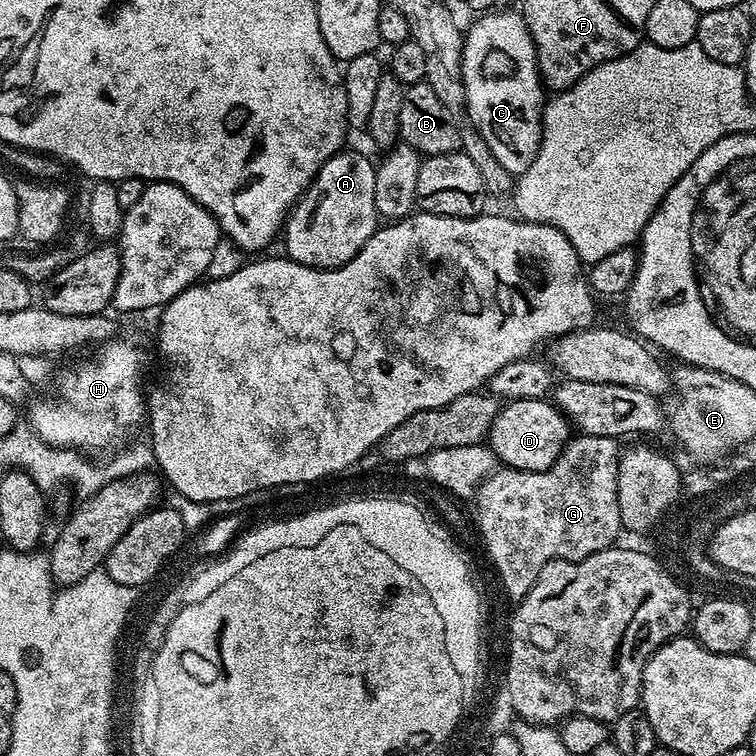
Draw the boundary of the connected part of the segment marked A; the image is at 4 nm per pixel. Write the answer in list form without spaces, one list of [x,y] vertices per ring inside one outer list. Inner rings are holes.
[[[341,150],[332,155],[320,167],[304,195],[293,204],[282,229],[282,240],[284,236],[284,244],[288,247],[287,259],[321,270],[343,268],[359,254],[362,246],[366,246],[368,239],[376,233],[378,227],[378,213],[374,206],[376,164],[373,161],[368,161],[360,152],[348,151]]]

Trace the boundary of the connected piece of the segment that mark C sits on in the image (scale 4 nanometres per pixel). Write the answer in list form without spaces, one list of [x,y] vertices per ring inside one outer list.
[[[492,10],[480,14],[472,25],[467,25],[464,32],[464,53],[462,54],[462,74],[466,86],[466,116],[469,116],[471,127],[486,142],[490,154],[498,158],[502,170],[519,178],[536,160],[540,148],[540,135],[544,125],[544,105],[546,89],[540,78],[540,67],[536,61],[536,47],[523,15],[516,12]]]

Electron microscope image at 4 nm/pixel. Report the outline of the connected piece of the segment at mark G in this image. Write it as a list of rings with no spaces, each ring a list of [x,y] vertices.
[[[576,434],[569,439],[568,444],[562,450],[562,454],[546,470],[541,472],[519,472],[517,468],[507,466],[497,467],[494,471],[485,476],[476,489],[474,503],[476,512],[480,515],[480,536],[484,539],[484,548],[488,551],[488,556],[492,559],[492,564],[496,567],[496,572],[500,575],[500,584],[513,596],[513,601],[519,602],[524,599],[525,594],[534,586],[542,566],[546,566],[552,560],[581,560],[590,554],[598,554],[602,550],[613,547],[616,540],[622,536],[622,525],[620,522],[620,511],[618,510],[618,474],[620,473],[620,457],[622,448],[619,448],[617,437],[615,436],[585,436]]]

